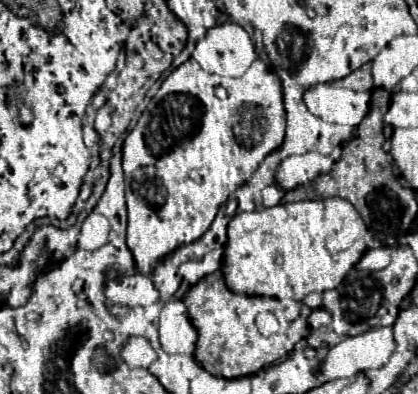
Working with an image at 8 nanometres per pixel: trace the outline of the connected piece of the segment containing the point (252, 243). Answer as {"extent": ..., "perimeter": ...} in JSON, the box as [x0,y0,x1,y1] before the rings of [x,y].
{"extent":[226,197,366,301],"perimeter":[[[340,197],[238,213],[228,225],[226,281],[232,291],[248,297],[290,297],[296,301],[304,301],[308,293],[334,289],[366,253],[360,223],[364,221],[352,203]]]}

